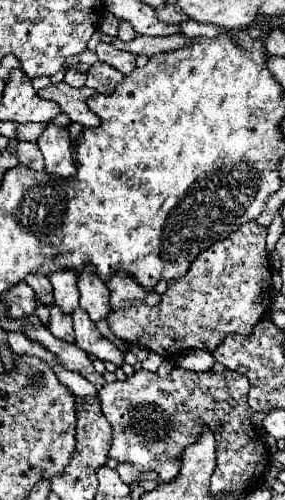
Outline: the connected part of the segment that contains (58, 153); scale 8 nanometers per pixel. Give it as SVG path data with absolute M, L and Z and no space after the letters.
M50 122L42 130L36 144L44 154L48 174L56 174L60 178L72 178L76 174L76 164L72 158L72 140L68 140L68 126L56 126Z

